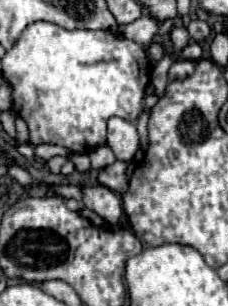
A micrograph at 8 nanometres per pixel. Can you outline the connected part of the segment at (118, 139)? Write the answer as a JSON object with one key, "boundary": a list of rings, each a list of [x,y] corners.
{"boundary":[[[111,117],[107,121],[107,145],[119,161],[131,161],[139,149],[139,135],[135,125],[121,117]]]}

